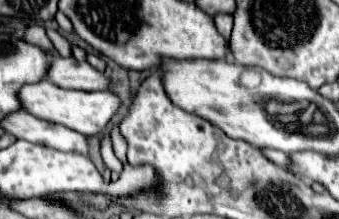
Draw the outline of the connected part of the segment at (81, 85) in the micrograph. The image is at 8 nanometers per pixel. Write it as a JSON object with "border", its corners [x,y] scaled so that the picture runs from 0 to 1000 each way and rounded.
{"border":[[[162,265],[145,311],[145,356],[180,402],[221,411],[322,411],[327,356],[310,329],[268,311],[263,283],[227,283],[221,265]]]}

